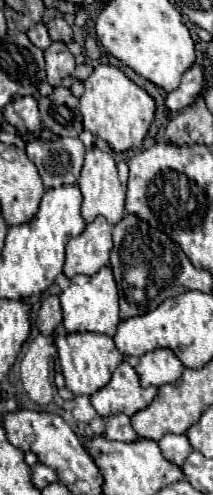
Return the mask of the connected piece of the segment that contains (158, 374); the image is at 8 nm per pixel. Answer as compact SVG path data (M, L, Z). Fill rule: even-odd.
M153 350L139 358L125 356L125 362L129 362L135 368L143 388L171 384L185 370L185 366L179 362L179 358L171 350Z

